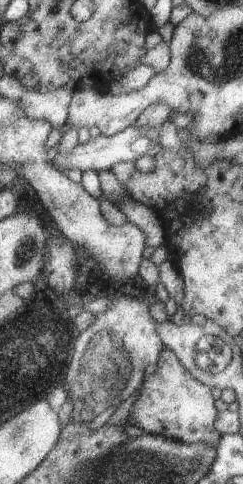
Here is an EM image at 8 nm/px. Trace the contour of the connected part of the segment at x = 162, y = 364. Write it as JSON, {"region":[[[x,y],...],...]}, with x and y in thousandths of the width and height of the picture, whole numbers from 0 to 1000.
{"region":[[[667,719],[642,750],[646,764],[597,781],[572,820],[535,843],[527,864],[543,878],[580,884],[597,895],[893,924],[918,899],[881,882],[897,849],[885,822],[868,816],[868,800],[798,783],[700,719]]]}

